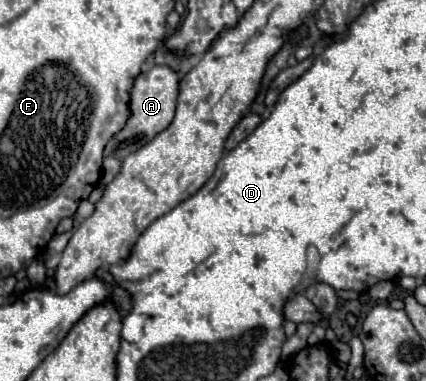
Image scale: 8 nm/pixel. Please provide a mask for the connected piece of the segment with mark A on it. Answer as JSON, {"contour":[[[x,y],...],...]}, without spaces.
{"contour":[[[152,66],[148,72],[140,72],[134,78],[132,90],[130,90],[130,118],[126,120],[126,126],[114,134],[104,148],[104,156],[114,156],[114,158],[126,158],[128,154],[132,154],[134,150],[142,148],[148,140],[152,140],[160,130],[164,130],[172,118],[174,118],[174,110],[176,110],[176,94],[178,94],[178,76],[174,70],[170,70],[168,66]]]}

